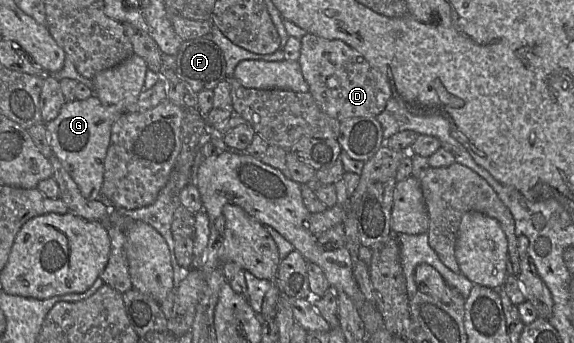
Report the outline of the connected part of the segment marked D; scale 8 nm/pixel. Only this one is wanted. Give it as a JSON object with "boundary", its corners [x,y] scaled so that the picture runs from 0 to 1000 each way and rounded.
{"boundary":[[[544,96],[524,111],[524,146],[519,184],[530,230],[538,248],[538,271],[561,327],[591,353],[617,341],[655,341],[672,312],[683,283],[679,245],[672,224],[648,195],[620,146],[594,117],[570,117]]]}

